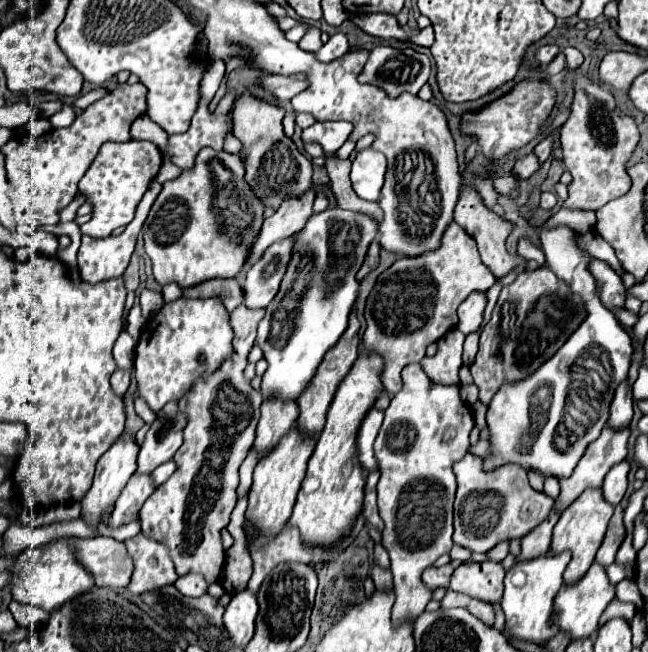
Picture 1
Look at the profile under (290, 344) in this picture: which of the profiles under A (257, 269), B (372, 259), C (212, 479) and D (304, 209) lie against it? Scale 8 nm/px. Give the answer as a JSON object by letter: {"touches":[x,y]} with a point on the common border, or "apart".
{"A":{"touches":[284,273]},"B":{"touches":[364,260]},"C":{"touches":[258,324]},"D":{"touches":[304,225]}}

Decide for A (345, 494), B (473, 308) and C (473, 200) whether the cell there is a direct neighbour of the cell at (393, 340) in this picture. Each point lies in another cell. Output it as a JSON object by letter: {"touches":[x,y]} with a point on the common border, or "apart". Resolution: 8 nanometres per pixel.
{"A":{"touches":[383,365]},"B":{"touches":[462,302]},"C":{"touches":[476,247]}}

